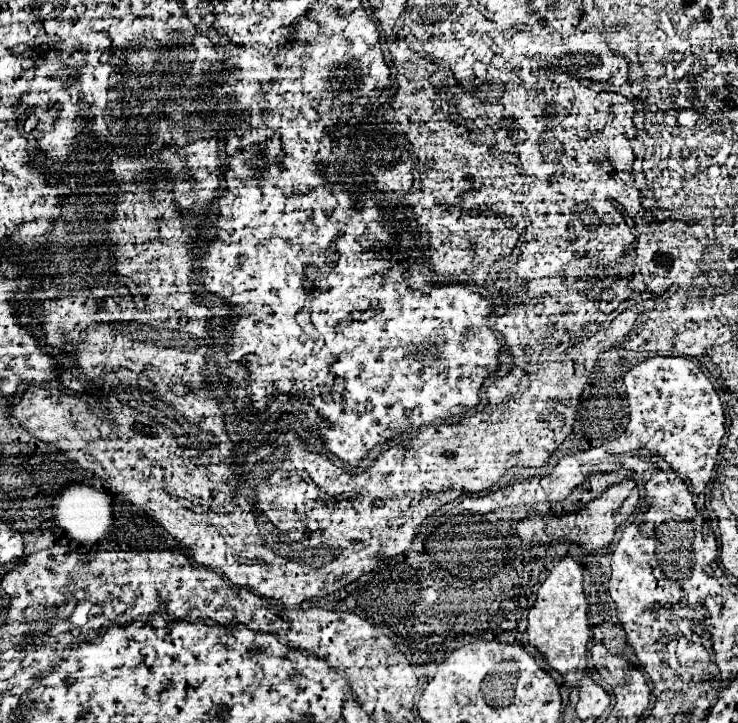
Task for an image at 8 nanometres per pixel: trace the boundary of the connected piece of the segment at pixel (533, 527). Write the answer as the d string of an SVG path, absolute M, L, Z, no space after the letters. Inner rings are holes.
M625 478L625 480L605 488L599 498L587 502L581 510L575 510L575 512L569 512L569 514L537 514L537 516L529 516L529 518L519 520L517 522L517 534L529 544L543 544L543 542L567 538L571 542L585 546L587 552L597 552L613 540L615 528L629 518L629 514L633 512L635 504L637 504L637 498L639 498L639 494L637 494L635 480ZM627 498L631 502L623 504ZM619 510L621 510L621 516L617 516Z

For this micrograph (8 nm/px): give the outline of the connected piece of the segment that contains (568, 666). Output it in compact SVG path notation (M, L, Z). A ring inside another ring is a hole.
M563 556L541 584L537 600L527 616L527 636L529 644L539 648L549 666L563 674L567 686L581 686L581 680L589 676L587 668L587 642L589 642L589 622L587 622L587 600L583 594L583 570L575 558Z

